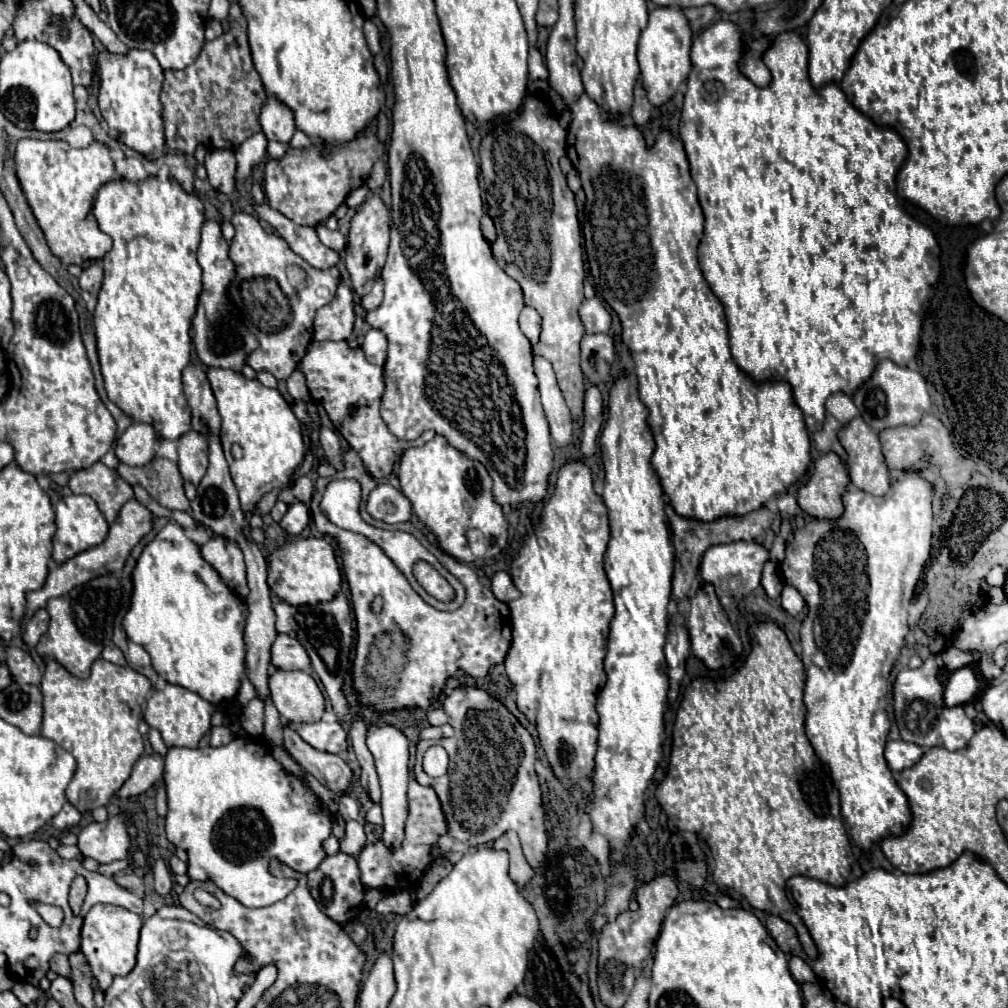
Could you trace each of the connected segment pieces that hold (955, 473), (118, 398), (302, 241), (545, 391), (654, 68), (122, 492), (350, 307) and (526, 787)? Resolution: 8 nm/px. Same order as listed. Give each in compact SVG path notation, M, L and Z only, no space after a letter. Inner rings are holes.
M926 414L922 418L922 422L916 424L916 426L898 426L898 428L882 430L880 432L880 442L882 442L884 458L888 460L888 468L916 470L916 472L920 472L920 468L940 468L940 476L944 478L944 484L948 488L946 496L942 498L942 508L948 506L948 502L952 498L958 500L962 496L962 492L970 488L970 478L974 476L974 472L980 472L984 476L992 474L992 468L986 462L968 460L954 448L954 442L952 442L952 436L950 436L948 428L934 414ZM924 456L928 456L930 460L926 460Z
M150 176L138 184L126 180L104 184L98 190L92 212L100 230L114 240L112 250L102 258L104 282L94 310L96 346L104 388L108 398L134 422L152 424L160 440L178 440L192 430L182 370L190 362L190 324L202 292L202 268L196 260L196 250L200 244L204 206L194 194L186 194L178 182L160 182Z
M254 204L254 208L260 214L260 218L264 218L268 224L272 224L278 230L278 234L288 242L288 246L300 258L304 258L310 266L314 266L318 270L330 270L330 268L338 266L340 254L320 242L316 228L298 226L292 220L288 220L284 214L272 210L268 204L262 204L262 206Z
M534 356L534 372L538 378L538 390L542 396L542 406L544 406L548 424L550 424L554 444L558 448L564 448L572 442L572 420L564 404L562 392L556 384L552 364L542 356Z
M656 8L650 12L648 26L640 34L638 42L638 64L642 72L640 74L642 86L652 106L666 104L676 94L678 86L688 78L690 48L692 48L692 32L680 8Z
M102 462L92 464L90 468L76 470L70 474L68 488L74 494L88 494L98 502L100 512L112 524L120 512L120 508L134 498L132 486L114 472L114 468L104 466Z
M338 284L334 300L322 306L314 318L314 340L346 340L354 326L354 302L346 284Z
M460 686L442 702L442 706L450 718L454 736L418 742L416 764L414 764L414 778L420 782L424 780L424 786L430 786L436 790L442 810L446 814L448 830L446 834L438 836L438 840L434 842L434 848L430 852L432 860L448 852L464 854L470 848L486 846L494 842L498 836L502 836L504 832L514 830L520 838L528 864L532 868L538 868L538 864L544 860L544 854L546 854L548 836L544 830L542 792L540 792L540 784L534 772L536 746L531 734L528 734L528 730L500 702L492 700L480 688ZM432 744L444 746L448 756L452 758L450 772L440 778L432 778L422 770L422 756Z

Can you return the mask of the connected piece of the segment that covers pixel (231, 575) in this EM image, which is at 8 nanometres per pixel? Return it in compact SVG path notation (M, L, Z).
M214 536L200 546L200 554L222 576L224 584L232 592L240 598L248 596L244 556L236 543L226 540L224 536Z

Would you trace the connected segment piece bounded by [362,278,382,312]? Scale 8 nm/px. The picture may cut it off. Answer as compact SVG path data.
M378 278L376 282L374 282L374 288L372 288L372 292L368 294L368 296L364 296L362 298L362 306L364 306L364 310L374 310L374 308L378 308L380 306L380 302L382 302L382 280Z

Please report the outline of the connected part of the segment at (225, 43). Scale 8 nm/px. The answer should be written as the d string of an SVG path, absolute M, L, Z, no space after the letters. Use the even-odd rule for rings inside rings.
M230 22L230 28L222 36L202 46L202 52L194 60L194 64L186 66L184 70L166 70L164 88L162 88L166 146L172 152L180 152L186 156L194 156L194 150L198 144L204 144L208 150L214 150L214 148L216 150L236 150L246 138L262 130L262 126L258 124L258 116L266 100L268 100L266 90L250 58L246 30L240 26L240 22Z

